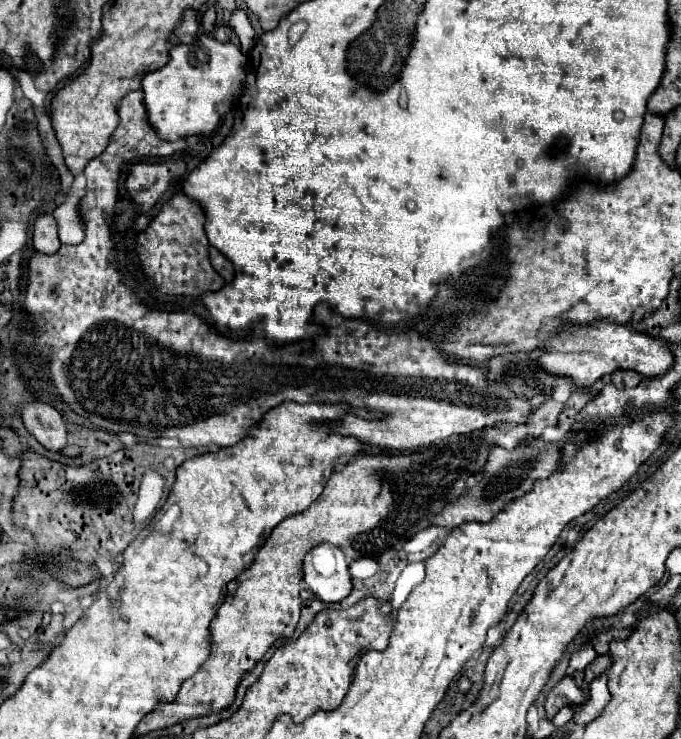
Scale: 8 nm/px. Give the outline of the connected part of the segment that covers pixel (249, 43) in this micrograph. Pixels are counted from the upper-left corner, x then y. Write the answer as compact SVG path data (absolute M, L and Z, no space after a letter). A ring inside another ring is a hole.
M237 9L237 11L231 15L229 25L235 29L235 33L237 33L239 41L241 41L241 51L243 51L245 55L249 55L249 51L253 49L255 31L253 31L253 27L251 27L251 23L249 23L249 19L247 19L245 11Z

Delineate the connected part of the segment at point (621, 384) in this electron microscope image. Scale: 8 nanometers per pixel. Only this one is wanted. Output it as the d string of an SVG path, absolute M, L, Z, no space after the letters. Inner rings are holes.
M617 371L613 373L611 381L615 383L615 387L625 389L625 387L637 387L641 383L641 375L633 373L633 371Z

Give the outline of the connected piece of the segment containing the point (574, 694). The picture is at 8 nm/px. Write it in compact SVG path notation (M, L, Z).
M565 675L549 693L545 699L545 711L547 711L547 719L553 719L555 713L561 707L569 707L569 705L583 705L589 697L575 685L573 677Z

